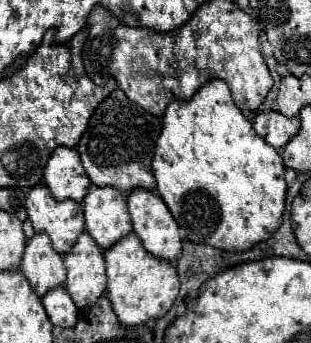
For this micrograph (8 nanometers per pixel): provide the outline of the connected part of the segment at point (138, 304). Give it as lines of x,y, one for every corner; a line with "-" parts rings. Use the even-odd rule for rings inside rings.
133,233
131,239
125,239
113,247
113,251
105,251
107,263
107,297
113,305
115,315
125,325
145,325
147,321
161,319
173,305
179,295
179,279
173,263
165,263
165,259
157,259
143,249
141,239

